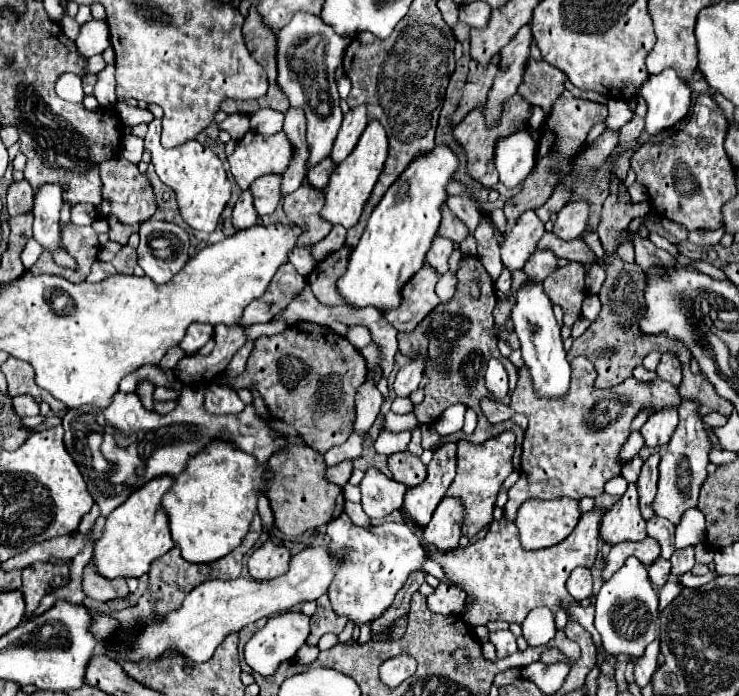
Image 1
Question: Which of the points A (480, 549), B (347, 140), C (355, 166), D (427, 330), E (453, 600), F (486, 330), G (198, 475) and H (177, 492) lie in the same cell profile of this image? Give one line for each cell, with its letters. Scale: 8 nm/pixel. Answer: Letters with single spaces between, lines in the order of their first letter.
A
B
C
D F
E
G H

